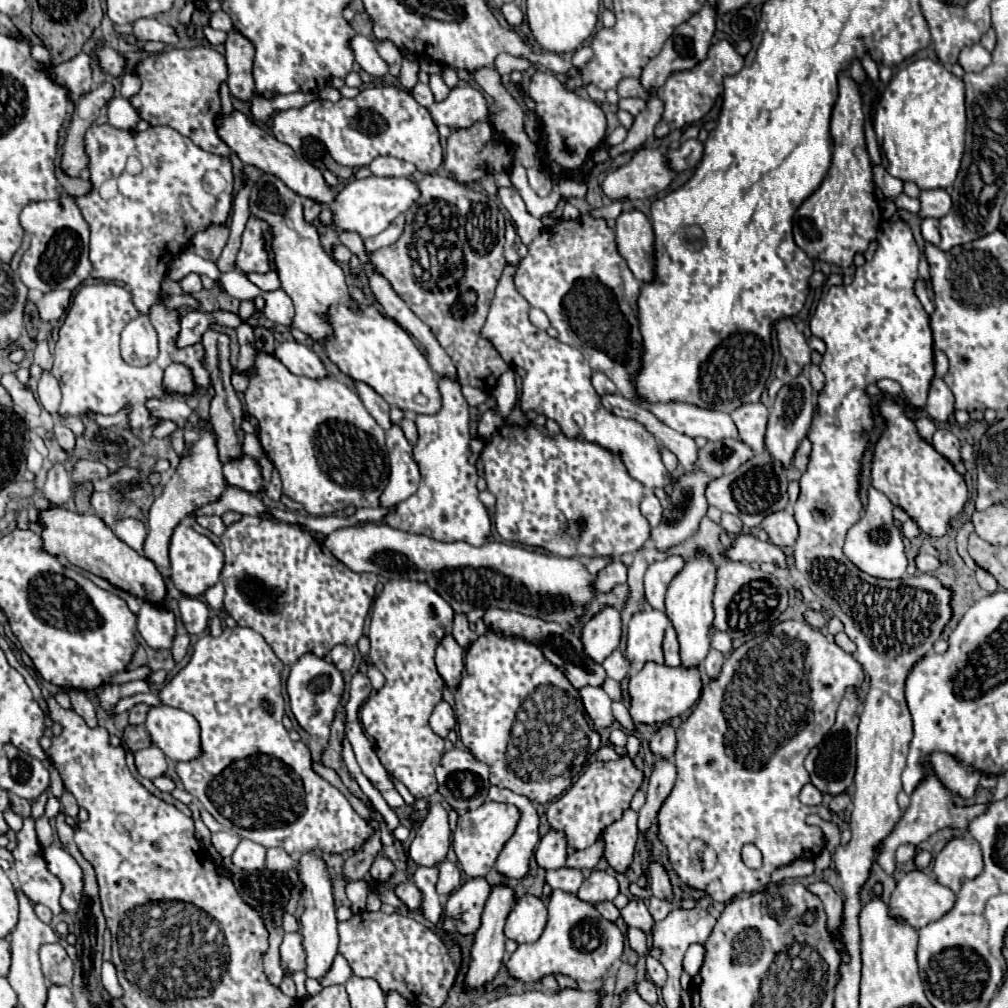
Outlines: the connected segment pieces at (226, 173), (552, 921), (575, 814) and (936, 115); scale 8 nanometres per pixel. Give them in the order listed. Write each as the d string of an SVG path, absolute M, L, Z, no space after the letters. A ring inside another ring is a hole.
M109 124L103 126L91 126L85 134L85 150L91 158L89 162L89 178L93 182L93 190L87 196L77 198L77 204L81 208L81 214L85 222L91 228L91 248L89 258L93 264L93 278L101 280L113 280L113 282L125 282L133 294L133 302L139 310L139 318L129 322L121 332L120 353L126 363L131 366L147 366L157 358L157 332L149 322L149 308L161 300L161 280L165 278L171 256L175 258L181 254L191 236L203 228L209 226L209 222L227 222L231 204L233 204L233 172L229 158L215 156L211 152L201 150L195 146L187 136L181 136L177 130L169 126L149 126L145 132L133 132L133 130L119 130ZM129 156L135 156L141 162L141 172L131 176L125 170L125 162ZM213 170L219 172L227 186L219 194L211 194L205 190L203 178L205 174ZM105 180L117 180L117 196L105 200L99 194L99 188Z
M553 890L549 896L549 920L537 942L521 944L509 958L507 968L513 978L523 982L541 980L547 974L567 974L575 982L595 982L621 958L625 936L615 922L605 920L593 904L585 904L577 894Z
M621 756L615 762L593 762L589 768L581 774L581 778L557 800L549 804L547 820L551 828L561 830L567 834L567 842L571 848L581 850L591 846L601 832L621 818L623 810L629 808L629 802L637 788L643 782L643 772L633 764L631 758Z
M915 60L899 70L883 90L875 114L875 134L887 172L903 182L915 182L921 190L947 188L953 184L965 150L965 86L943 64Z

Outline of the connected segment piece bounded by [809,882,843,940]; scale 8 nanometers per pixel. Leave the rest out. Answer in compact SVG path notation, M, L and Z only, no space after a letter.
M815 882L809 886L813 894L821 898L827 912L829 932L833 932L835 940L841 940L841 916L843 916L843 896L837 894L827 882Z

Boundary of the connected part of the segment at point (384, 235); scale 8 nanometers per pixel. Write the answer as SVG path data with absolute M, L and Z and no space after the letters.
M401 214L401 216L397 216L397 218L393 220L393 224L391 224L387 230L379 232L377 236L365 238L365 240L363 240L365 250L367 250L367 252L375 252L375 250L379 250L379 248L385 248L385 246L395 244L395 242L399 240L401 232L403 232L403 226L405 226L405 216Z

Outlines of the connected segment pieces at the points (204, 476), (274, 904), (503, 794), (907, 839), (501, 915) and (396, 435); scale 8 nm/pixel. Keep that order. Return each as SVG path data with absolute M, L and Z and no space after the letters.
M197 420L197 422L187 422L183 428L183 438L185 438L185 448L187 454L179 460L175 474L171 480L163 486L163 492L155 498L151 510L149 510L149 534L143 546L143 554L155 562L159 570L169 568L169 540L173 534L173 528L199 510L205 504L211 504L221 498L225 492L225 480L221 474L221 460L217 456L217 444L215 444L215 432L207 428L207 420Z
M233 870L235 876L233 876L233 882L237 886L237 890L241 892L243 900L247 904L251 904L253 908L257 908L263 918L265 918L265 926L269 930L269 950L265 952L265 974L269 978L269 982L273 986L279 986L281 984L281 978L283 978L283 968L281 968L281 958L279 958L279 946L281 946L281 938L283 938L283 928L281 928L281 914L283 914L283 908L287 904L287 896L289 896L289 882L287 882L287 876L281 874L281 872L243 872L243 870Z
M491 786L489 800L497 802L509 802L515 804L521 810L521 820L517 824L517 832L507 840L503 850L497 856L495 870L505 878L523 878L529 872L529 862L535 852L535 846L539 844L539 816L537 810L531 806L531 802L525 796L513 794L507 788Z
M929 774L929 776L921 782L921 786L913 792L911 804L909 804L909 808L903 812L903 816L901 816L899 824L895 826L895 830L879 844L875 862L885 870L887 876L893 876L895 866L897 866L897 864L895 864L895 850L897 850L897 846L901 846L901 844L915 844L915 846L917 846L917 844L925 842L933 832L937 832L937 830L941 830L941 828L947 828L947 826L949 826L949 828L957 828L957 830L965 830L965 828L969 826L969 822L971 822L977 814L981 814L985 808L987 808L985 804L979 804L979 806L975 804L975 806L961 806L961 808L957 808L953 794L951 794L947 788L941 786L941 782L937 780L935 774Z
M495 886L491 890L491 896L485 904L485 912L481 916L481 928L475 932L475 944L471 948L471 964L469 964L469 972L467 972L467 978L465 978L465 986L467 988L479 988L479 986L485 986L489 980L495 978L499 966L501 966L501 960L503 960L503 954L505 954L505 934L503 934L503 926L505 926L505 920L511 912L511 906L515 902L515 896L513 896L513 890L507 888L507 886Z
M393 424L387 430L387 450L391 460L391 476L385 492L381 494L381 506L395 506L417 492L421 476L417 462L413 460L413 448L405 440L399 424Z

